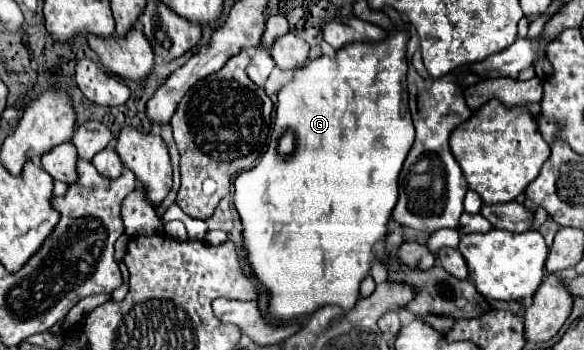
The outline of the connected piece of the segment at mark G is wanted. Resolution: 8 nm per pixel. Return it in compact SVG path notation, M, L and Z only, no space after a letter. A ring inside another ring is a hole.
M393 28L389 30L387 38L383 42L353 42L347 44L347 48L339 48L337 54L331 58L327 54L311 60L307 66L295 70L291 82L287 82L277 100L277 116L275 116L275 128L273 128L273 144L269 144L267 152L259 158L257 166L251 170L243 170L235 178L235 208L241 216L243 222L243 240L245 240L245 250L247 250L247 262L253 268L255 278L265 286L265 290L271 294L269 302L269 312L271 318L277 322L293 322L305 314L313 314L317 308L325 304L337 304L343 310L353 308L357 298L359 298L359 284L367 276L371 268L371 260L375 258L373 246L387 236L387 222L391 218L393 206L397 202L397 180L401 166L407 158L407 152L415 140L415 128L409 114L409 94L407 94L407 42L409 42L409 28L399 30ZM291 128L295 132L295 150L287 160L279 158L279 150L275 140L285 134L285 130Z

